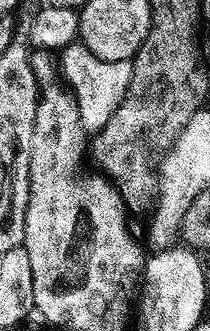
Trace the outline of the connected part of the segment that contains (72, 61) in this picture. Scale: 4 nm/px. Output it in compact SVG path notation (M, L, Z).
M81 41L72 42L61 48L60 75L74 93L82 128L88 133L100 130L106 122L109 124L113 120L116 109L130 90L130 64L131 60L98 60Z

